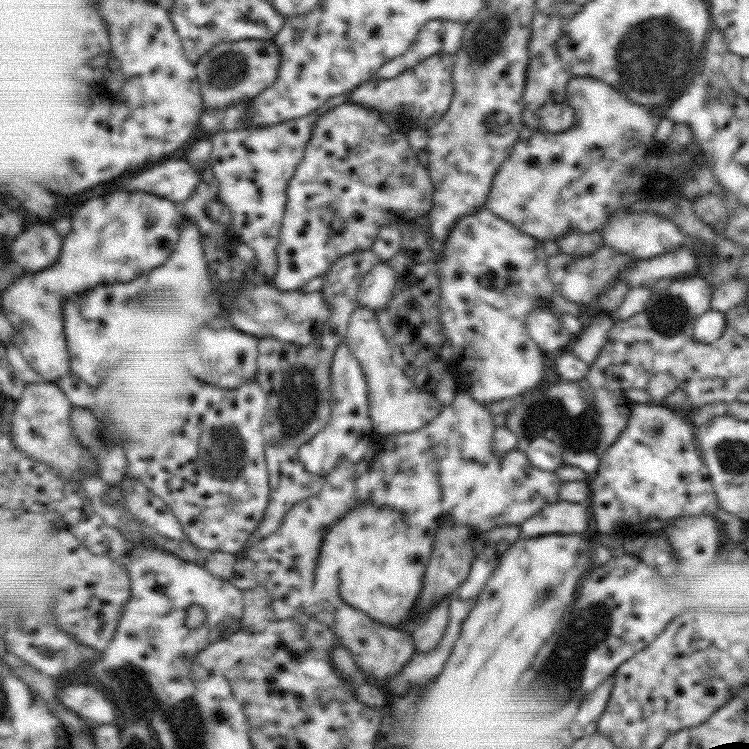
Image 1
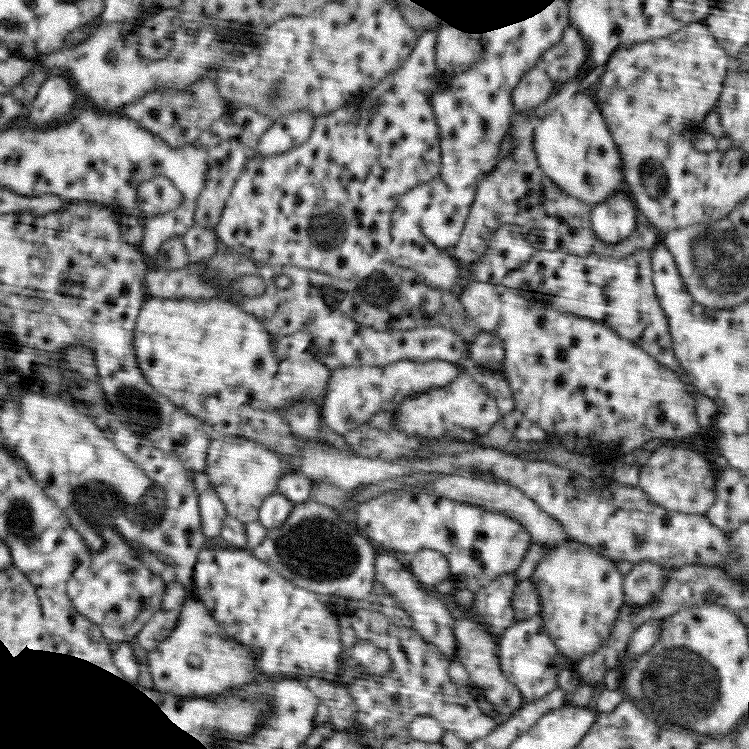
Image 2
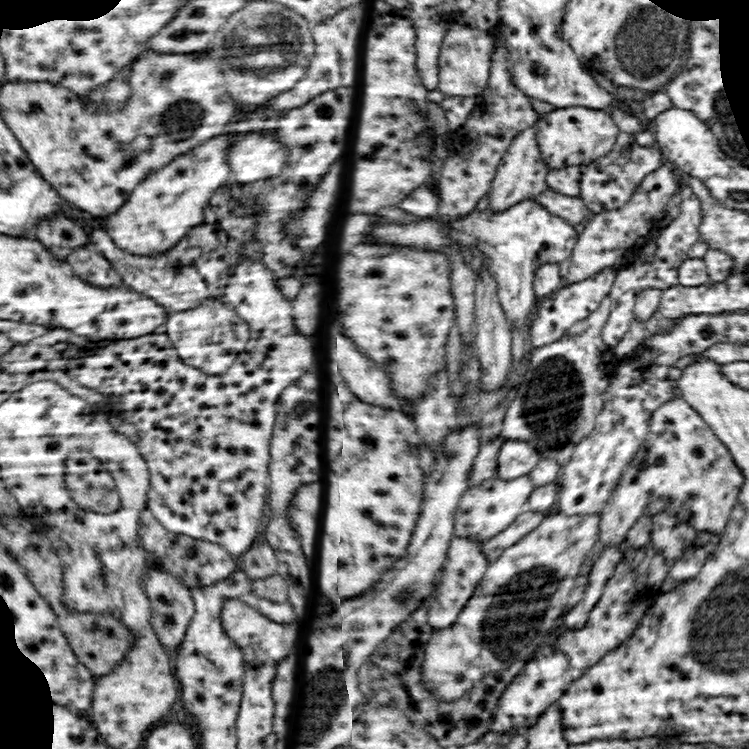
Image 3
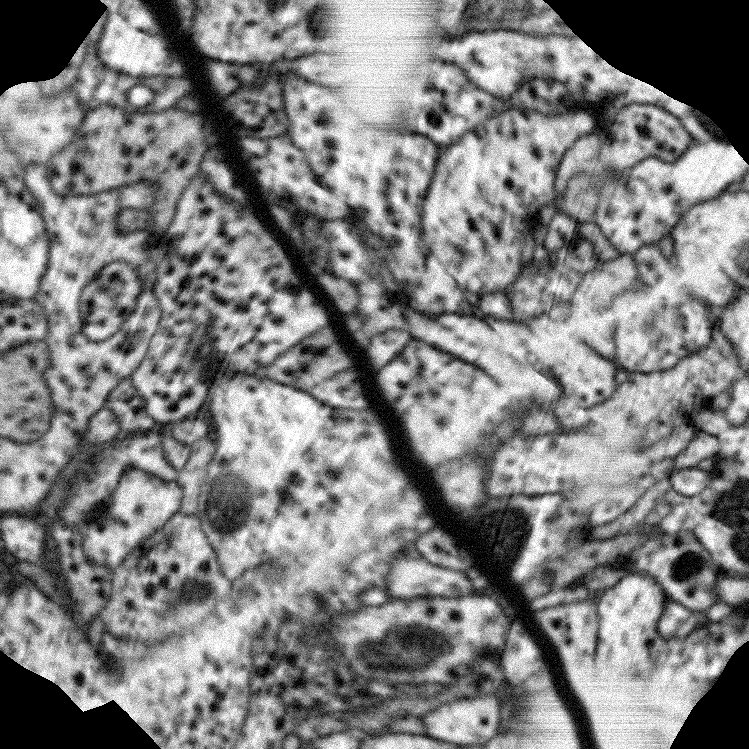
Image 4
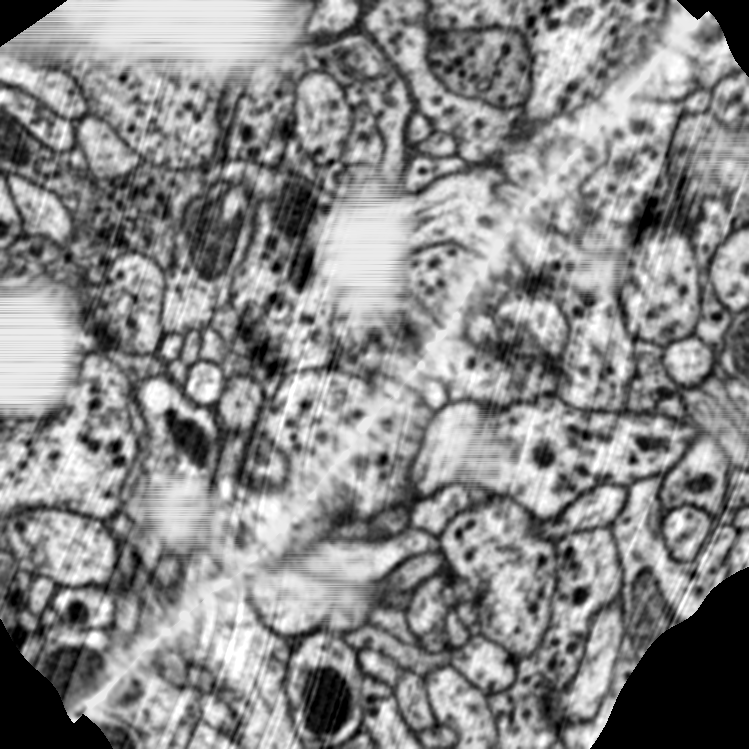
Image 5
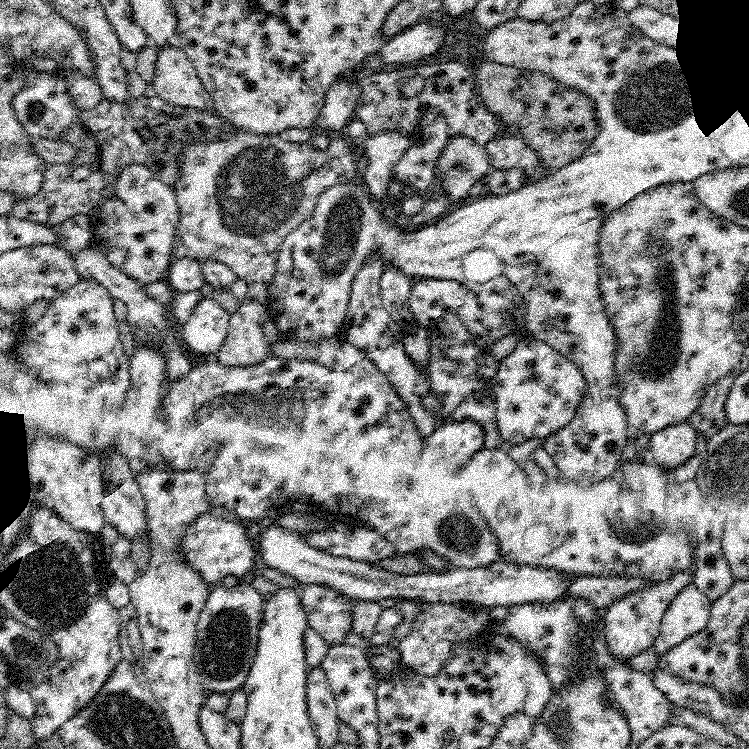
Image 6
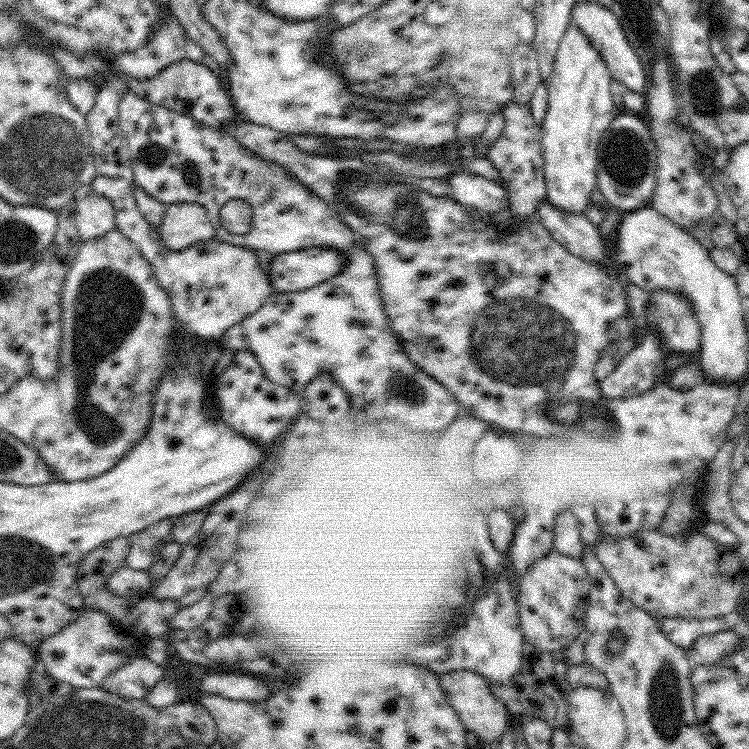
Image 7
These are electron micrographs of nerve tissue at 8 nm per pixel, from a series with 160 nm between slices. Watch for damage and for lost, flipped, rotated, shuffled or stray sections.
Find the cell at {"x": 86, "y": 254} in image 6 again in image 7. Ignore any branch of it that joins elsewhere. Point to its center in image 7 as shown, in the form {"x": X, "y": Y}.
{"x": 568, "y": 541}

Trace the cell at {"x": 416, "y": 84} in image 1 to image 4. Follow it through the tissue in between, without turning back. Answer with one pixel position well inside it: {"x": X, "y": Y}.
{"x": 581, "y": 200}

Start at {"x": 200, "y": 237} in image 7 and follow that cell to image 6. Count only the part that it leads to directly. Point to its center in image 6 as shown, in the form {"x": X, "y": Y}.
{"x": 671, "y": 120}

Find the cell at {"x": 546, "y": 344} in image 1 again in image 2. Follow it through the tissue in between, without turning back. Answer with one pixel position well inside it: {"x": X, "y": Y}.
{"x": 428, "y": 569}

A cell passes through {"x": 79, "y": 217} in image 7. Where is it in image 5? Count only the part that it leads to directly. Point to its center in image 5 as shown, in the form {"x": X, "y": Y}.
{"x": 685, "y": 363}

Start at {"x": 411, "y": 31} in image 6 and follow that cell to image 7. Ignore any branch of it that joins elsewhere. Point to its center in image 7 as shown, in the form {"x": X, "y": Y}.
{"x": 231, "y": 687}

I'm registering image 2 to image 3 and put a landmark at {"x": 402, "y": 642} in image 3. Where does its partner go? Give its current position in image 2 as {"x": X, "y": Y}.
{"x": 94, "y": 397}

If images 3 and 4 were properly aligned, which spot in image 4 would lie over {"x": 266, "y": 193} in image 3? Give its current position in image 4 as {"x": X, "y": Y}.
{"x": 338, "y": 132}

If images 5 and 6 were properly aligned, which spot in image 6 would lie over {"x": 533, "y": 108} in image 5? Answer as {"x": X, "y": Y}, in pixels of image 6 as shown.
{"x": 605, "y": 170}

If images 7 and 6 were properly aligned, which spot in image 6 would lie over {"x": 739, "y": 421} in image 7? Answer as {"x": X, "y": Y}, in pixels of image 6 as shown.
{"x": 36, "y": 449}

